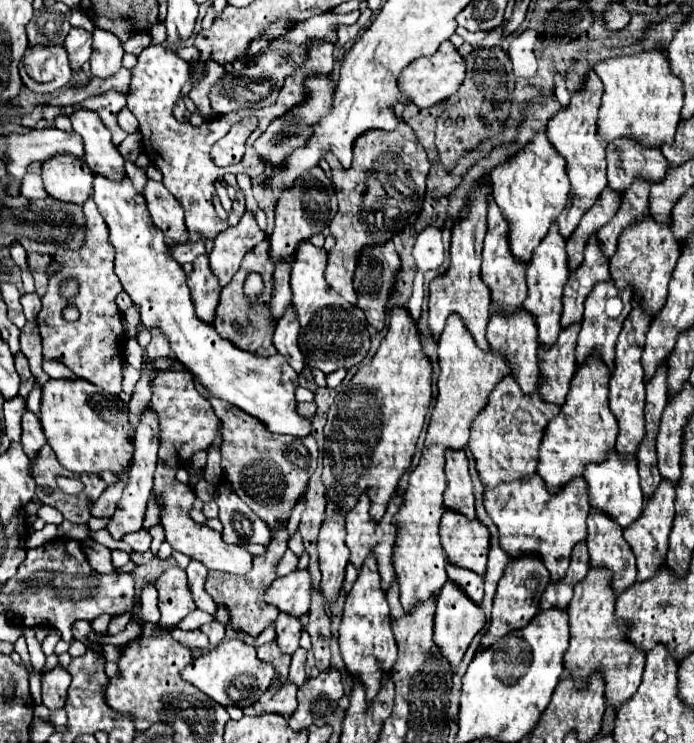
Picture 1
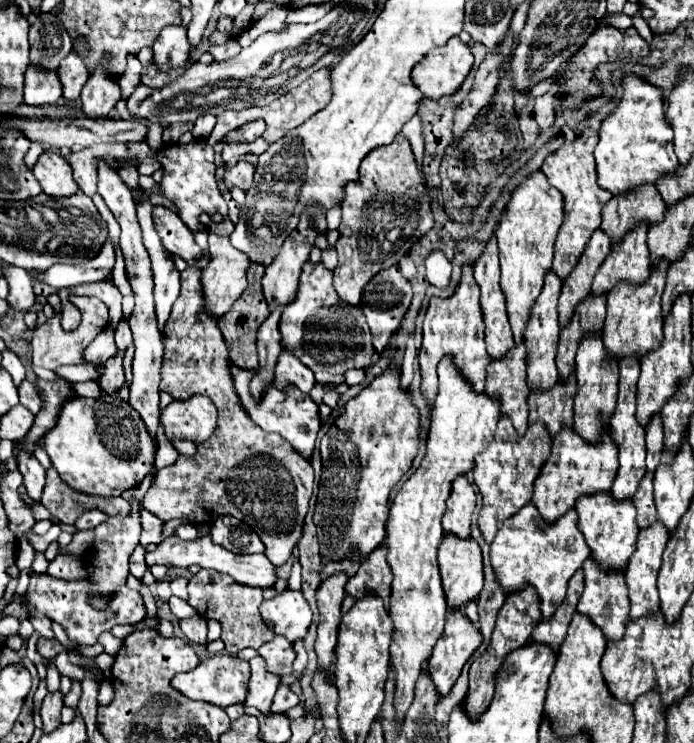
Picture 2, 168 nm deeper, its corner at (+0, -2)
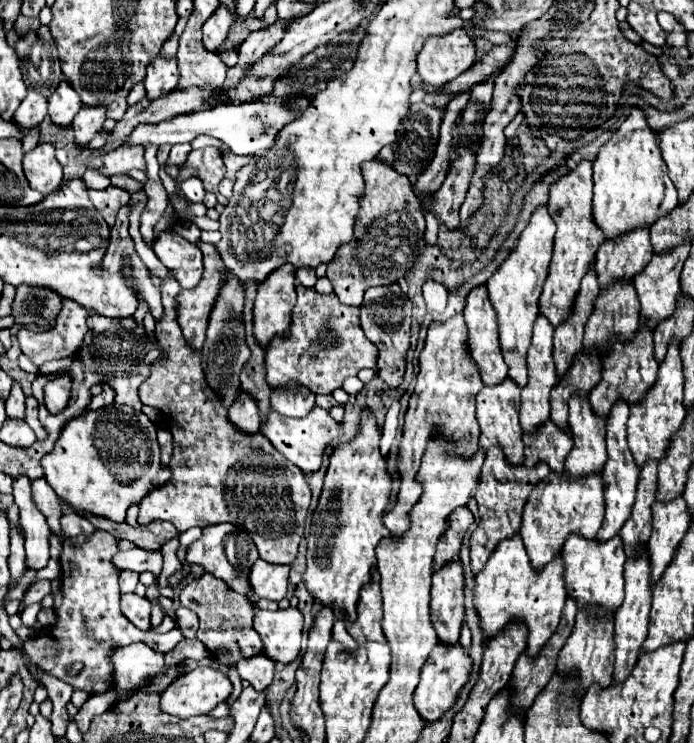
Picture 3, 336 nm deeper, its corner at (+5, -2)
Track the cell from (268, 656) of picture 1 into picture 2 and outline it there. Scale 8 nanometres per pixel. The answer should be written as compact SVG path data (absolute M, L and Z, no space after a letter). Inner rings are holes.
M260 656L250 660L250 668L252 668L252 676L250 676L250 688L248 688L248 696L244 700L244 706L254 706L264 716L268 716L270 706L272 706L272 698L274 698L276 688L280 684L280 676L272 676L270 672L266 672L264 660L260 660Z

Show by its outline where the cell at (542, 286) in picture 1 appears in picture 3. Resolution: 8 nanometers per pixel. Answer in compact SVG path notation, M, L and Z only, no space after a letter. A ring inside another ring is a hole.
M539 314L537 320L535 320L535 326L533 326L533 340L531 340L531 346L529 346L529 352L527 352L527 368L529 368L529 380L527 384L523 386L523 392L521 392L521 408L519 408L519 420L521 420L521 428L523 432L531 432L533 424L539 424L543 420L549 418L549 392L551 388L555 386L555 380L557 380L557 372L555 372L555 364L553 364L553 326L551 322L547 320L547 316Z

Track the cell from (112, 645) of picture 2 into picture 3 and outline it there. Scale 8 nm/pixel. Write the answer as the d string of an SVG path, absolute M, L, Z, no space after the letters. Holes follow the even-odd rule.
M143 642L115 648L109 658L117 690L139 690L165 666L165 654L153 652Z

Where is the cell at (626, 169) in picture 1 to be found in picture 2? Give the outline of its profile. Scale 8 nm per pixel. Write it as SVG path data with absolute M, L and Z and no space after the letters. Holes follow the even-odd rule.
M646 184L628 192L626 196L612 198L602 210L602 226L608 236L612 236L612 244L632 228L632 224L640 224L640 220L648 220L648 226L656 224L660 216L664 216L664 202L654 184Z

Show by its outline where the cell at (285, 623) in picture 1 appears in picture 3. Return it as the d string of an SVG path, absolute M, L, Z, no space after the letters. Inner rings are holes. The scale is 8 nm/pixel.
M255 654L251 658L243 658L237 664L239 676L247 682L251 682L251 686L255 690L265 690L275 676L275 660L267 658L265 654Z

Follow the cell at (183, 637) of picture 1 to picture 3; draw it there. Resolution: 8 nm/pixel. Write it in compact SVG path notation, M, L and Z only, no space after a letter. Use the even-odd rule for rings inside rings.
M179 606L175 614L177 614L177 624L179 624L181 634L185 638L195 638L195 632L197 632L197 616L191 610L183 608L183 606Z

